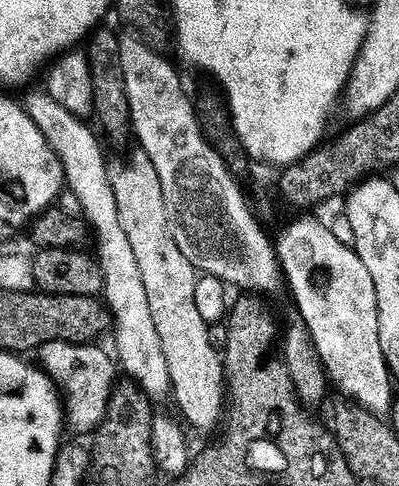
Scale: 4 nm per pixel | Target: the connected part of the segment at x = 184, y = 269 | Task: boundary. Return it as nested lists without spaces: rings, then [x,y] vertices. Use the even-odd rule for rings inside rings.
[[[132,148],[133,151],[124,159],[123,165],[112,164],[109,169],[109,178],[111,181],[111,190],[113,191],[113,199],[117,203],[117,219],[121,221],[121,227],[125,231],[125,236],[129,239],[129,247],[133,247],[133,259],[137,259],[137,271],[141,271],[141,283],[145,287],[145,299],[149,299],[149,315],[153,315],[153,327],[157,331],[157,339],[161,339],[161,351],[165,351],[165,363],[169,367],[169,379],[171,380],[170,396],[175,396],[175,401],[179,404],[179,409],[183,412],[183,417],[195,429],[211,429],[220,424],[221,418],[225,413],[225,374],[223,372],[223,359],[220,350],[214,349],[209,343],[209,322],[201,317],[197,306],[194,302],[194,285],[197,278],[197,271],[189,263],[189,259],[185,259],[185,255],[181,255],[181,247],[177,247],[177,243],[173,239],[173,231],[171,224],[167,218],[167,208],[165,207],[165,195],[161,195],[161,179],[157,179],[157,171],[153,168],[153,163],[149,163],[149,155],[145,155],[145,151],[141,148]]]

